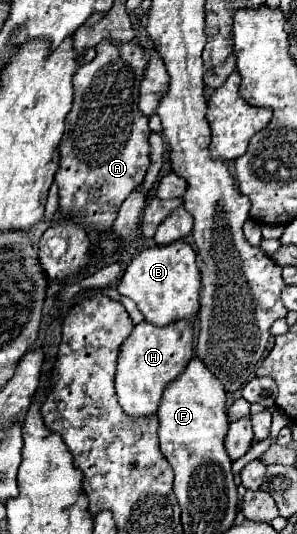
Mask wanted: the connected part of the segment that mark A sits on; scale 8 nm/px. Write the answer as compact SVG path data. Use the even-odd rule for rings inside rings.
M106 40L100 42L96 50L96 58L90 64L82 64L74 76L74 106L66 116L66 132L60 142L60 168L56 172L56 184L60 186L60 214L64 218L80 214L82 220L86 216L92 226L108 232L124 198L144 180L144 174L150 166L148 118L138 110L140 82L144 78L144 70L150 58L146 56L144 48L134 40L124 44L114 44L112 40ZM88 202L96 206L96 212L88 214Z

